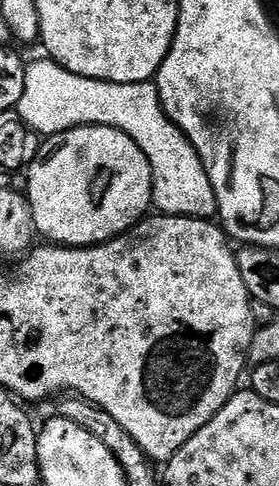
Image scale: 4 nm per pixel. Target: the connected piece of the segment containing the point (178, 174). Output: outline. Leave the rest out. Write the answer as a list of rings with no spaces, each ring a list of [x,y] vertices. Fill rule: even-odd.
[[[40,57],[39,60],[26,64],[25,90],[21,95],[17,114],[41,137],[65,133],[69,129],[78,127],[112,127],[125,133],[138,145],[141,153],[145,153],[151,166],[151,201],[156,212],[164,215],[184,215],[190,219],[214,220],[216,218],[219,206],[215,190],[209,181],[209,173],[205,173],[205,165],[195,146],[165,113],[158,86],[154,82],[121,85],[109,81],[97,81],[89,77],[77,77],[77,73],[69,73],[69,69],[57,65],[51,59]]]

